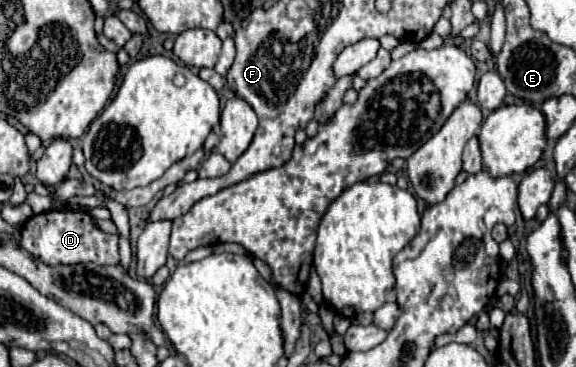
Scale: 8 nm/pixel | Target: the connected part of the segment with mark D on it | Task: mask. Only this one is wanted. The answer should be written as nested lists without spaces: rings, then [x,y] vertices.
[[[46,211],[40,215],[32,215],[22,225],[20,247],[30,255],[38,257],[46,265],[76,265],[76,263],[98,263],[98,265],[118,265],[118,239],[120,235],[104,233],[96,227],[94,219],[86,211]]]

